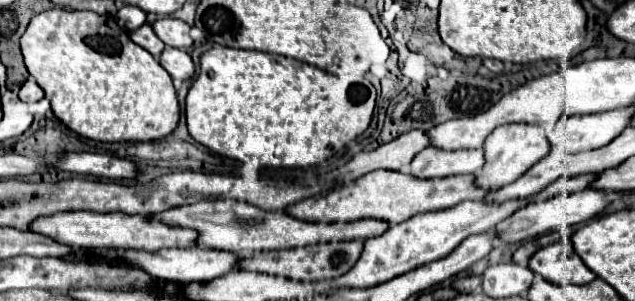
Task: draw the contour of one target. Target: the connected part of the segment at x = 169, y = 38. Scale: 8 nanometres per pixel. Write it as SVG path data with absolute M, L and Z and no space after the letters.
M164 17L164 19L158 19L154 25L152 25L154 33L170 47L178 47L178 49L188 49L192 47L192 37L188 35L190 31L190 25L186 25L184 21L180 19L172 19L172 17Z

